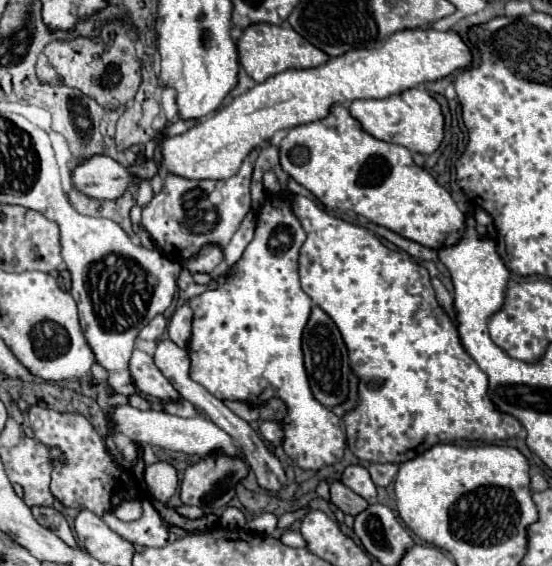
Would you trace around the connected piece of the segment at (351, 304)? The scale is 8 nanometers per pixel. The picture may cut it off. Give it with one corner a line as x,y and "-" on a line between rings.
291,196
291,210
293,214
299,218
299,222
303,224
303,230
307,232
307,240
301,246
301,256
299,256
299,276
301,276
301,286
303,290
311,296
311,300
335,322
335,326
339,328
343,342
347,346
347,354
349,354
349,364
351,370
355,372
355,376
359,378
357,384
357,408
349,410
343,414
343,424
345,424
345,434
347,434
347,444
349,450
359,458
359,460
367,460
367,462
407,462
413,460
415,456
423,454
425,450
429,450
431,446
439,444
439,442
453,442
457,438
467,438
467,440
483,440
483,442
497,442
497,440
509,440
513,436
519,434
521,424
517,418
509,416
509,414
501,414
493,402
487,396
487,378
485,372
469,358
469,354
465,352
465,348
461,346
459,334
457,334
457,326
455,322
447,316
447,312
437,304
435,300
435,290
431,286
431,278
429,272
411,260
411,256
407,252
401,250
389,250
387,246
381,244
381,240
367,228
349,224
345,220
339,220
335,216
329,216
325,210
321,210
313,200
305,198
305,196

